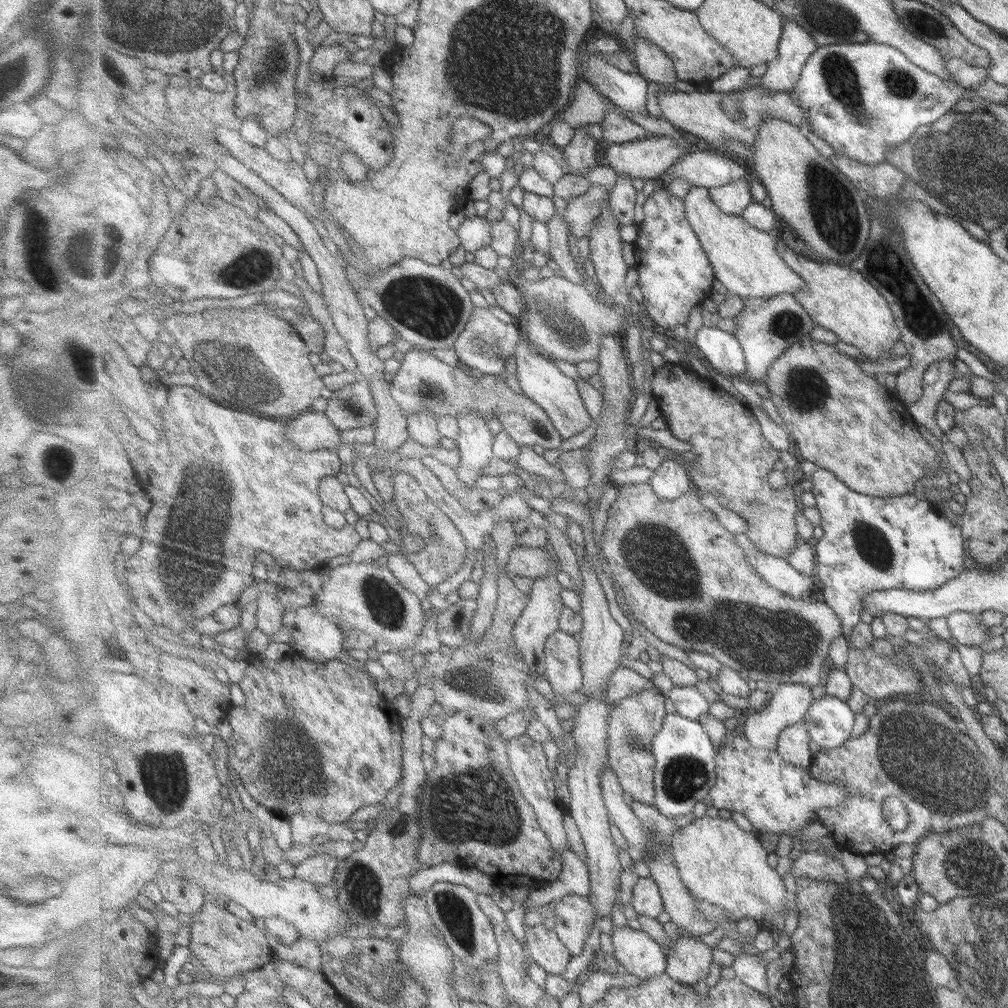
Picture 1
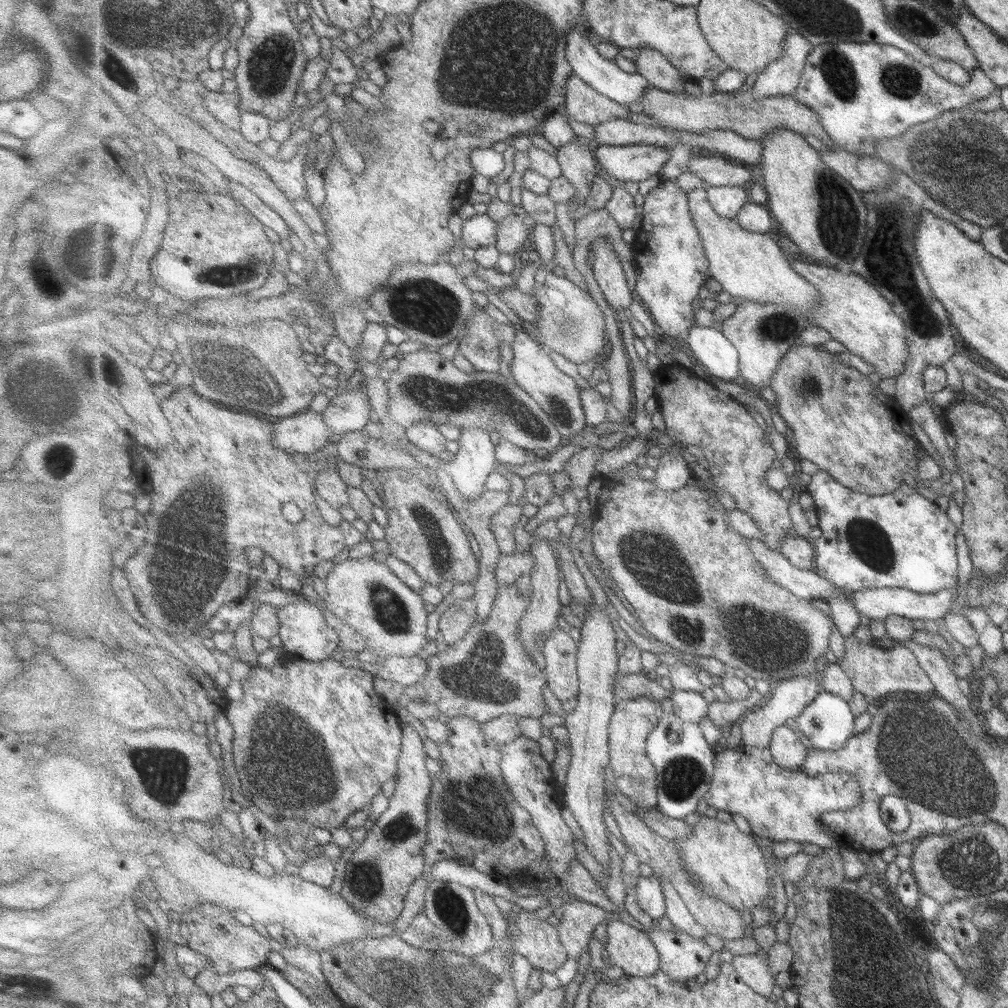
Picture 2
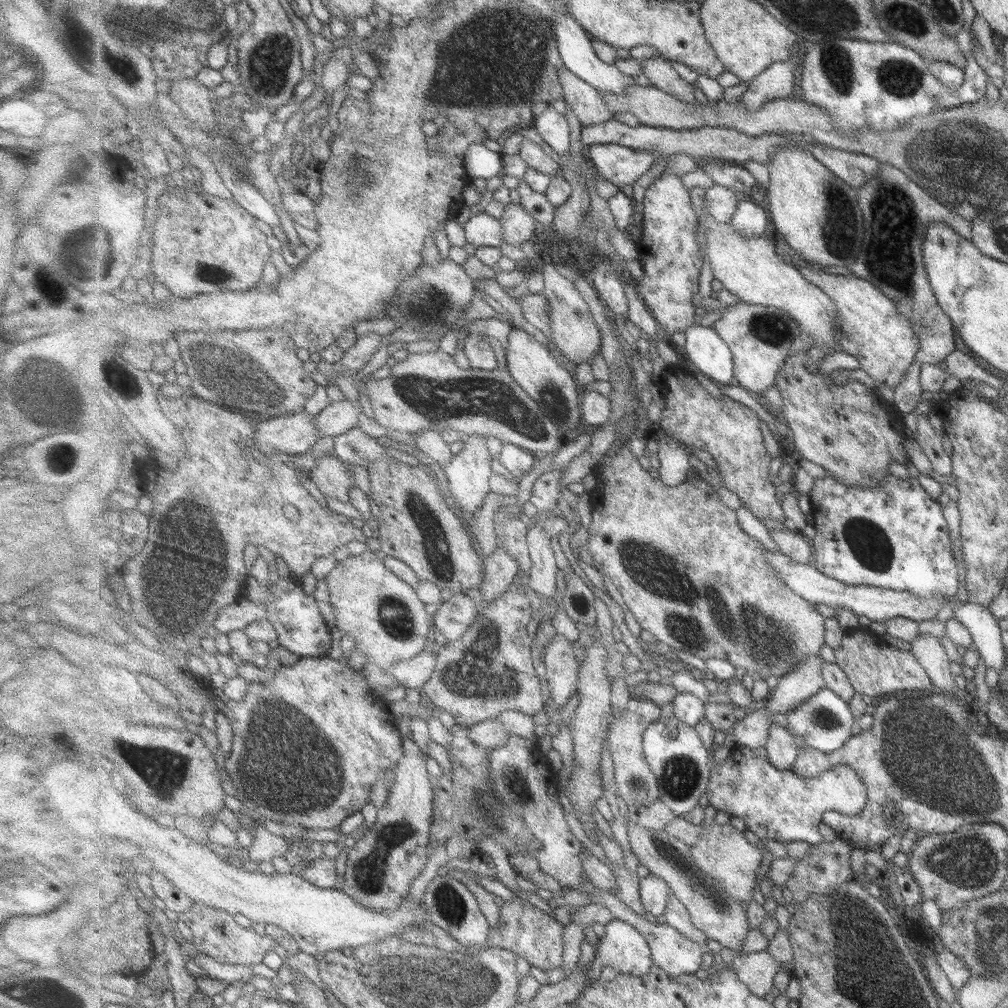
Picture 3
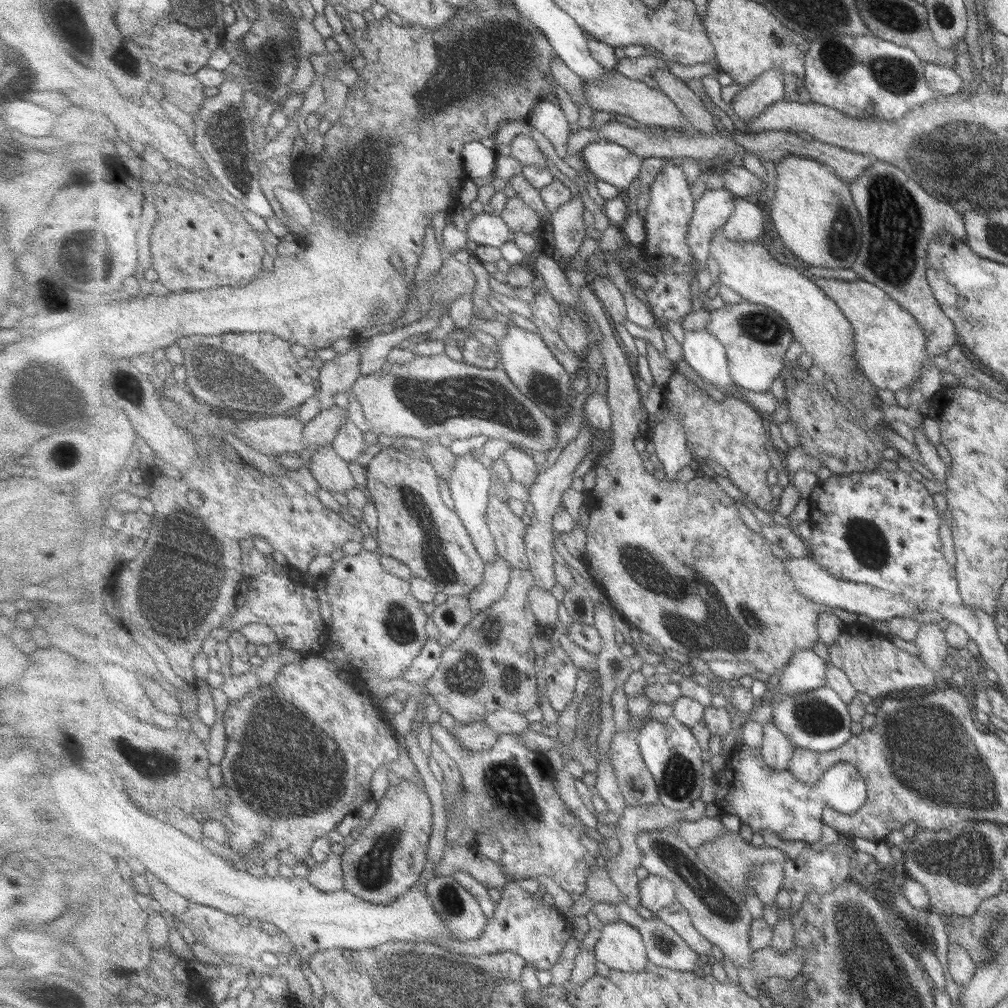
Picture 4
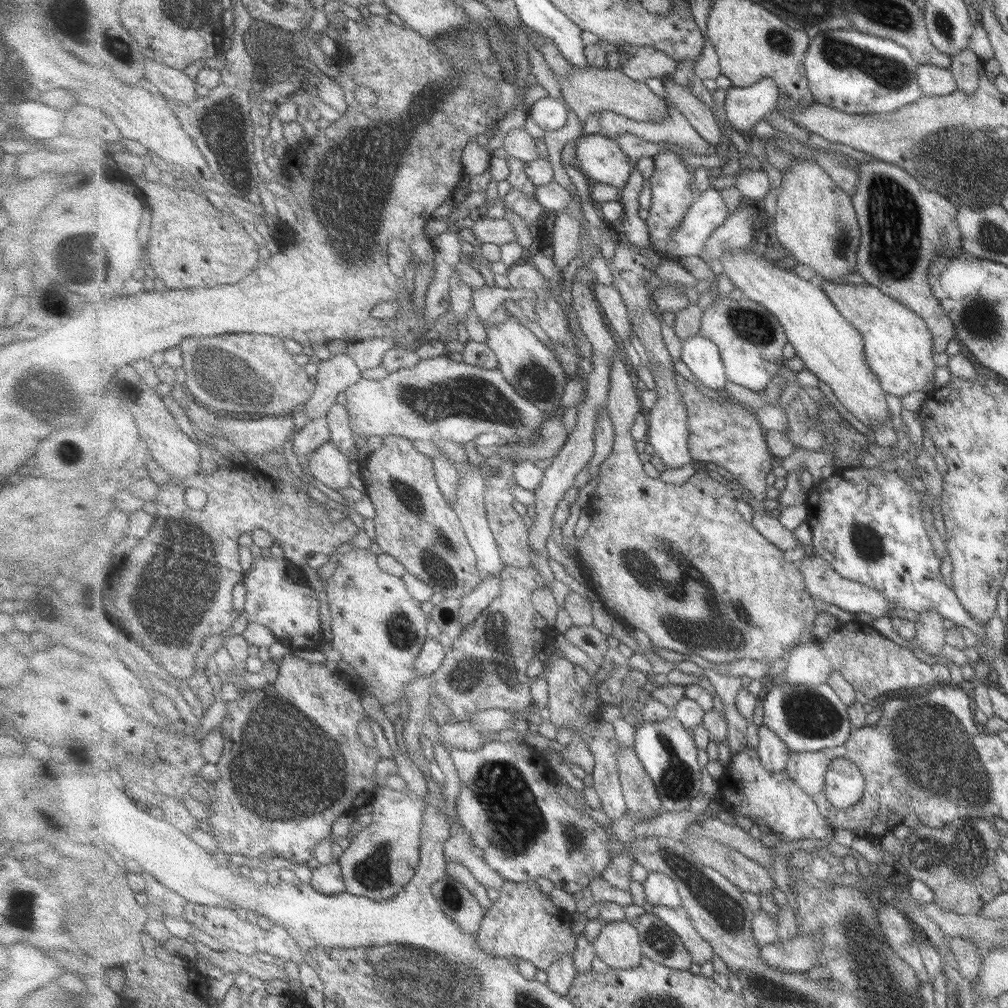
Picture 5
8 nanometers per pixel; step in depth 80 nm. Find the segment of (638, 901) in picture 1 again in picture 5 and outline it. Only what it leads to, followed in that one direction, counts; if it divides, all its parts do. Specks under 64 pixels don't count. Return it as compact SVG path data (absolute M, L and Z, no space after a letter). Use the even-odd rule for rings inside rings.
M648 873L647 878L642 882L642 886L649 909L683 906L678 884L666 874Z

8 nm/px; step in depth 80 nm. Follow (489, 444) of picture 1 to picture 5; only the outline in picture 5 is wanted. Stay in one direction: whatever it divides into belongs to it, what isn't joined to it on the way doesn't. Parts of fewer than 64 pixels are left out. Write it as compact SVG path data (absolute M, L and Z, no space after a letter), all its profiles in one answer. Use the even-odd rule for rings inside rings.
M479 466L471 467L466 470L466 473L462 474L461 480L459 480L459 488L457 488L457 492L455 492L455 494L457 494L457 496L455 496L455 506L453 506L462 521L463 528L466 531L471 546L478 556L477 568L479 568L479 572L481 572L482 582L485 582L487 578L499 576L506 566L501 558L496 538L488 521L485 502L486 490L486 480L481 469L479 469Z

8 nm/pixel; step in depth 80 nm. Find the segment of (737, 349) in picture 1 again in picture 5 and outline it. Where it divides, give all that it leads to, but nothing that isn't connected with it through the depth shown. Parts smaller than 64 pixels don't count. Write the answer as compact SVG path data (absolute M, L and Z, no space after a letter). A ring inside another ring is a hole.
M701 335L682 341L681 361L687 365L693 376L706 387L722 393L727 379L726 368L717 344Z

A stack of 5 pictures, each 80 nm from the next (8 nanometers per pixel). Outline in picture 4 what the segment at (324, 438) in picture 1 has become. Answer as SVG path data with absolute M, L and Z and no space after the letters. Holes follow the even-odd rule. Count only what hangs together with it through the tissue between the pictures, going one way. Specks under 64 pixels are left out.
M273 414L271 417L244 416L237 426L237 438L255 451L272 458L274 455L297 455L305 450L307 444L303 438L306 423L296 414Z

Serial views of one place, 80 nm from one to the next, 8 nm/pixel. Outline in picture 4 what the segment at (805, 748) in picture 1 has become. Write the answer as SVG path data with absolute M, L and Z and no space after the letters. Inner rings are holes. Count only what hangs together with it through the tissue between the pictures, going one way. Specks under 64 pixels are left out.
M771 722L764 725L764 743L761 747L763 760L777 771L785 771L792 762L796 746L791 738Z

